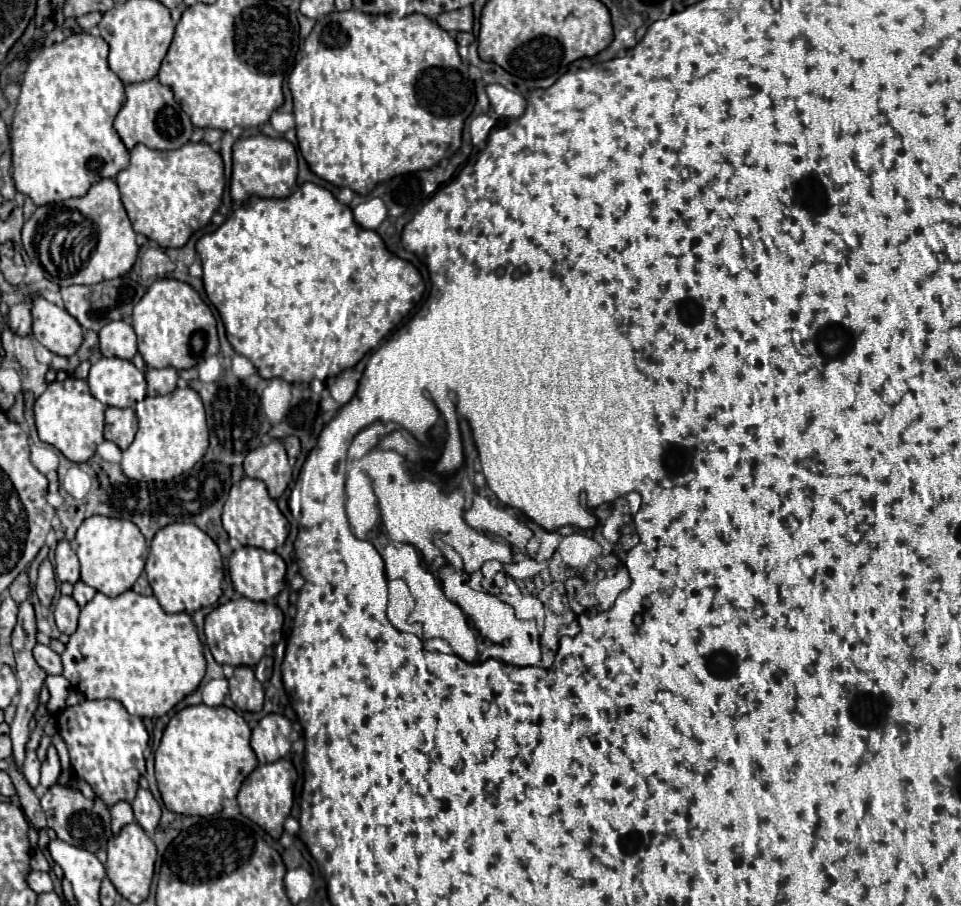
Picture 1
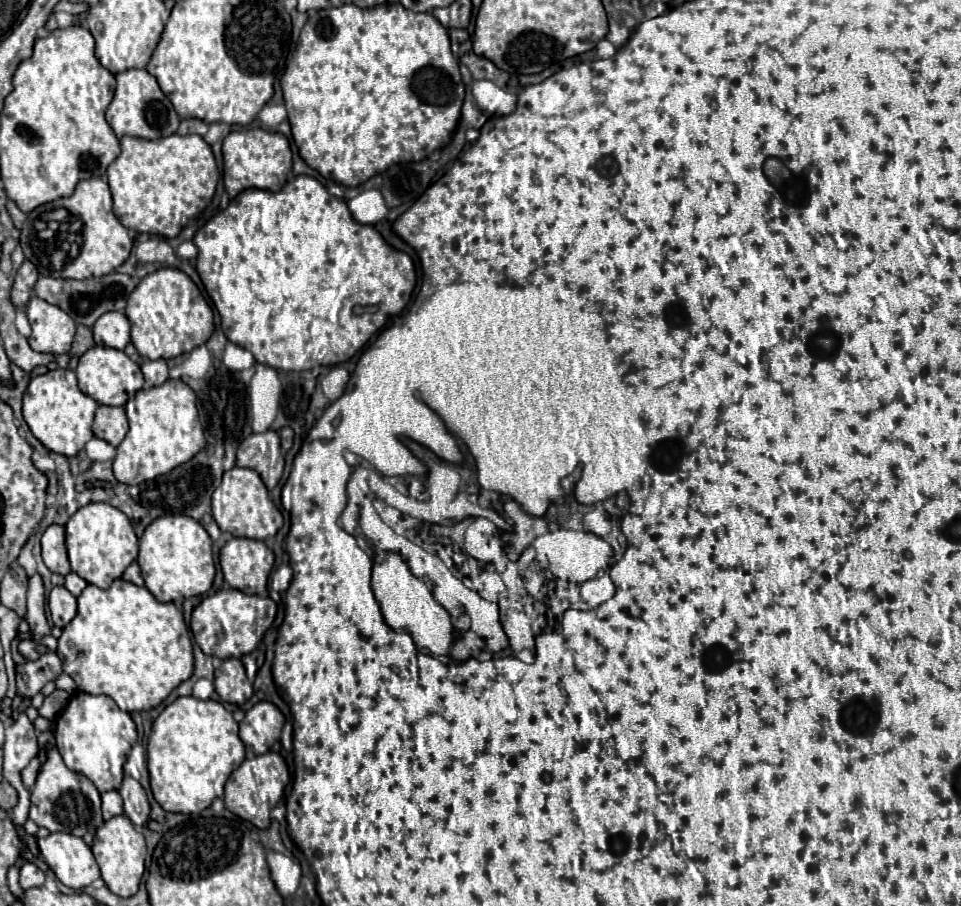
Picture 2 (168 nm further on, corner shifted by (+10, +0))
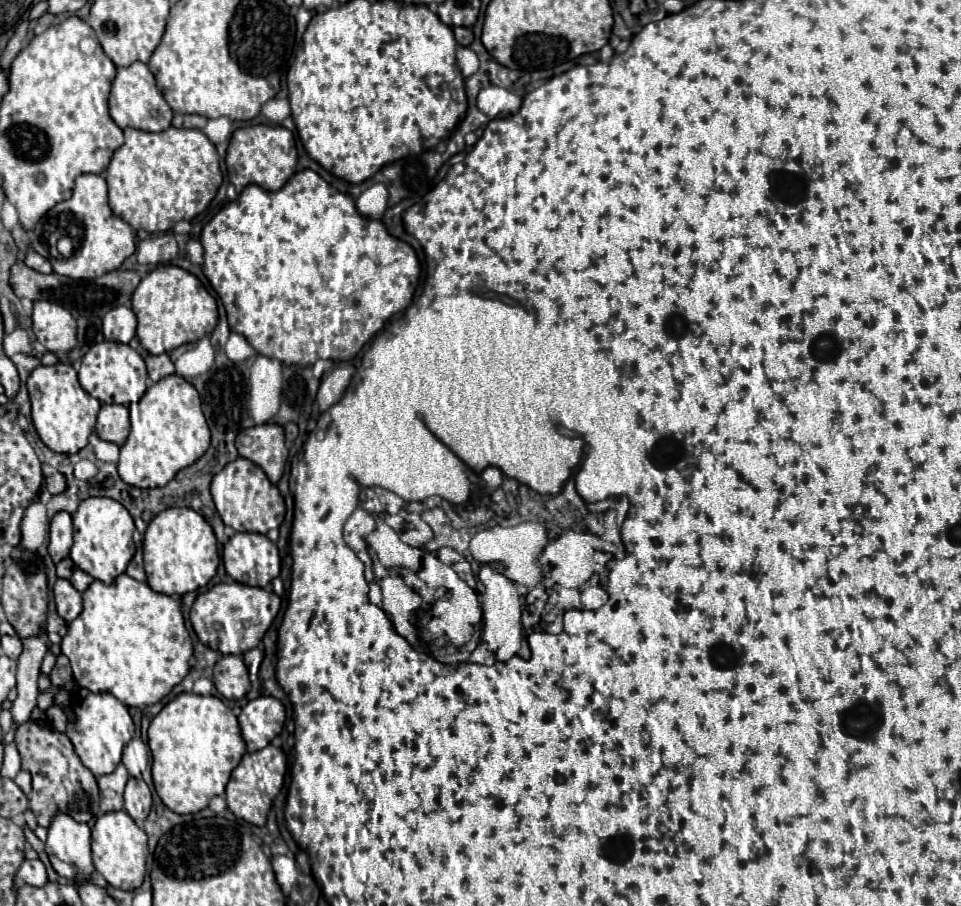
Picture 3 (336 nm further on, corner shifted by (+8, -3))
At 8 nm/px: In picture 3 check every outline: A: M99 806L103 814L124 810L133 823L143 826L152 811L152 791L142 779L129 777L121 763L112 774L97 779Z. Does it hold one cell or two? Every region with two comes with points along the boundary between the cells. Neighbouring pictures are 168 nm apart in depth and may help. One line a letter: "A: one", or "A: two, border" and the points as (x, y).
A: two, border (129, 777), (123, 789), (123, 809)

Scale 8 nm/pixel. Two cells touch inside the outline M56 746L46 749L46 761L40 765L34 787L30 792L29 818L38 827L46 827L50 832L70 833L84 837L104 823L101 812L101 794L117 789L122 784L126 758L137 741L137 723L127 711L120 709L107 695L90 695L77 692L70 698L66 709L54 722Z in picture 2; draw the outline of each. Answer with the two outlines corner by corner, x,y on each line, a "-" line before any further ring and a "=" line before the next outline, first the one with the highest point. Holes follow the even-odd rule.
77,692
54,722
58,752
71,771
88,777
99,793
117,789
122,784
126,758
137,741
137,723
107,695
=
57,746
46,749
46,761
40,765
30,792
29,818
50,832
70,833
76,837
84,837
88,831
95,834
105,821
101,812
101,793
96,785
82,773
68,769

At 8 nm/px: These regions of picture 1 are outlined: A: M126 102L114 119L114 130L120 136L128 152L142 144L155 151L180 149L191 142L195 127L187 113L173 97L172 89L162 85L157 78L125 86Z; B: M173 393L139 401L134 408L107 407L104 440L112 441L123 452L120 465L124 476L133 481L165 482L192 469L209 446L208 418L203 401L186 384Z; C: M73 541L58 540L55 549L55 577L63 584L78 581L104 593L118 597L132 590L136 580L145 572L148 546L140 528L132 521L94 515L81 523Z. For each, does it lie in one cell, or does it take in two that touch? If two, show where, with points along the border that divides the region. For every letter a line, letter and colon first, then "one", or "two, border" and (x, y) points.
A: one
B: two, border (134, 408), (138, 423), (137, 428), (133, 439), (123, 452)
C: two, border (70, 542), (70, 548), (78, 559), (81, 580)

